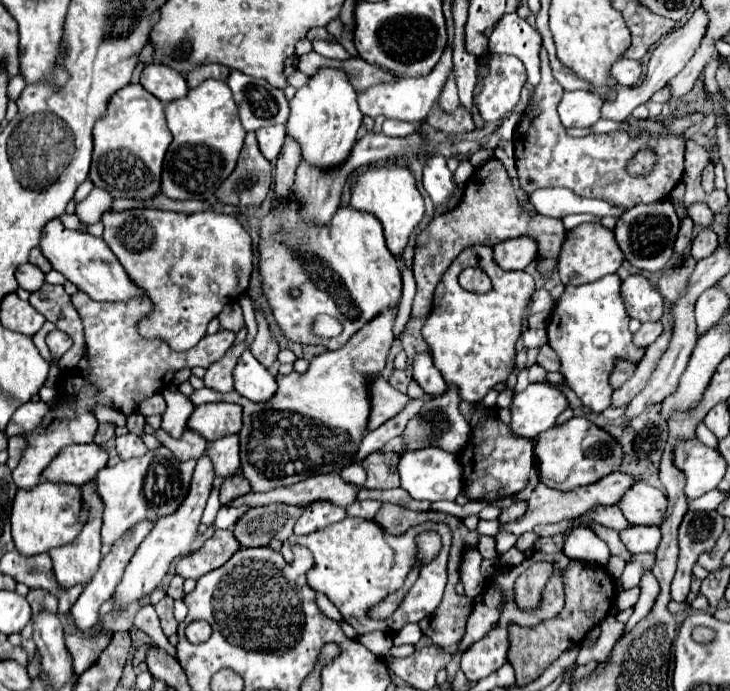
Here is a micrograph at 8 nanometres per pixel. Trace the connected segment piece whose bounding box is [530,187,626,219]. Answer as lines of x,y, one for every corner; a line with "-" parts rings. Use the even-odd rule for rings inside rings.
564,187
538,189
536,193
530,195
530,201
540,215
556,217
556,219
562,219
570,213
592,213
598,217
612,215
618,219
626,211
624,207
616,207
616,205
610,205
610,203
600,201
600,199
576,197
570,189
564,189

